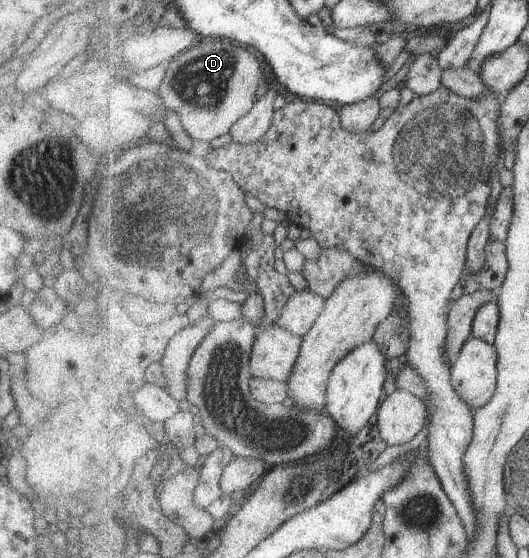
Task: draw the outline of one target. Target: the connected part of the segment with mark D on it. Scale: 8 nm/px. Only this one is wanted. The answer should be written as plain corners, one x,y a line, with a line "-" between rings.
227,38
202,39
200,46
169,63
160,95
168,110
180,114
190,138
210,142
230,133
234,124
257,103
260,64
244,47

